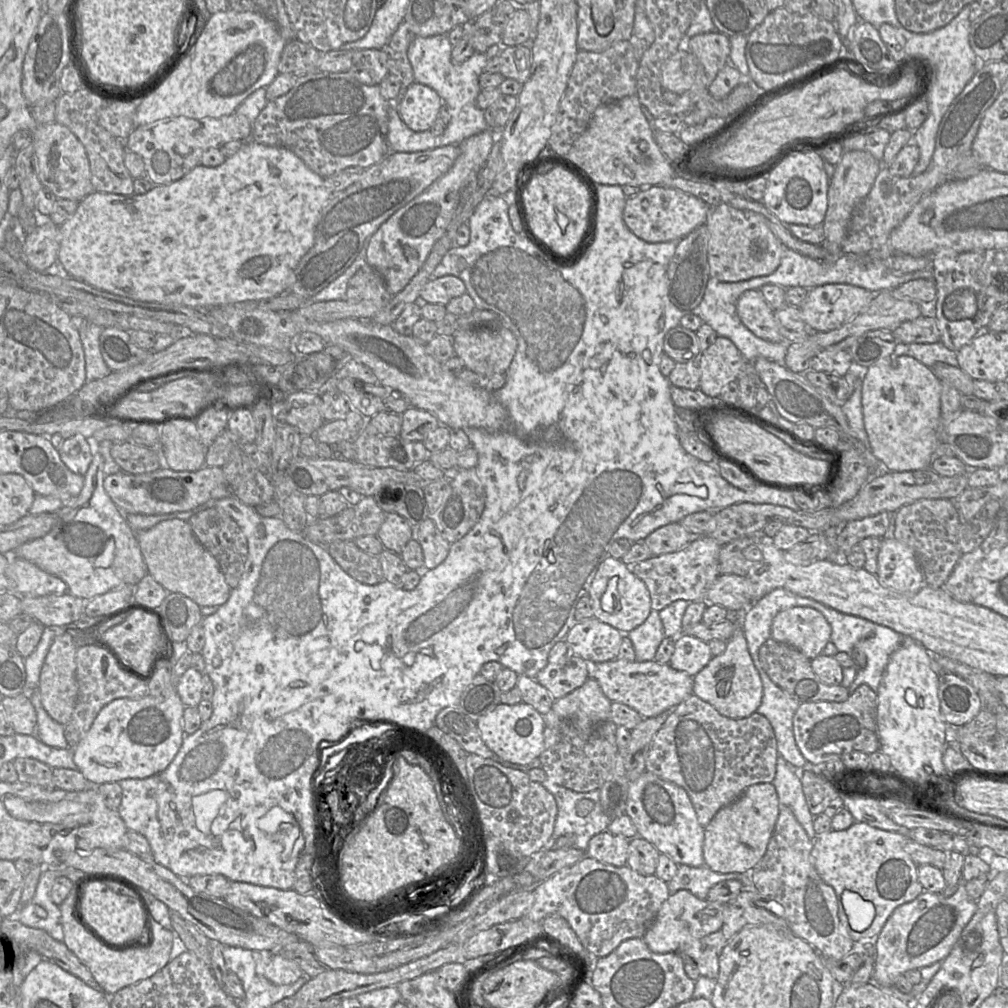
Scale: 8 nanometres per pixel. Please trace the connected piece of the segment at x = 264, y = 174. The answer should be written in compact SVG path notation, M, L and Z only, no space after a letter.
M241 140L242 146L232 156L215 167L201 164L195 166L182 178L166 184L153 186L142 195L124 196L93 191L79 201L74 215L59 226L60 248L58 266L60 271L81 280L99 290L135 301L176 304L189 307L217 307L248 300L266 299L283 292L290 292L294 271L300 259L311 249L315 241L315 229L321 212L332 196L324 178L309 169L293 152L284 147L259 144L253 140Z

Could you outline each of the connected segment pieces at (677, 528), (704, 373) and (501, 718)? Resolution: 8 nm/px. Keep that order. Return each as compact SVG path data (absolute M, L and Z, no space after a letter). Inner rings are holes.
M673 522L656 529L642 542L653 556L659 556L682 549L692 538L692 534L682 524Z
M717 336L714 343L700 353L700 389L710 397L719 397L726 386L745 373L746 361L735 344Z
M524 702L515 705L499 703L492 711L481 716L476 724L486 746L504 760L526 765L544 750L544 717Z

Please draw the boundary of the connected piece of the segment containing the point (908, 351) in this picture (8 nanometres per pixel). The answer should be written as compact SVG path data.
M941 341L936 343L897 343L893 356L907 355L931 368L938 362L957 367L956 352L948 349Z

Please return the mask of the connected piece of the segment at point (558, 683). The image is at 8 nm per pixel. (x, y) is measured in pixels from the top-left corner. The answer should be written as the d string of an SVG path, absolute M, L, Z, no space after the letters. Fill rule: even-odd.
M561 640L552 647L547 665L534 679L557 700L581 687L588 678L588 663Z

